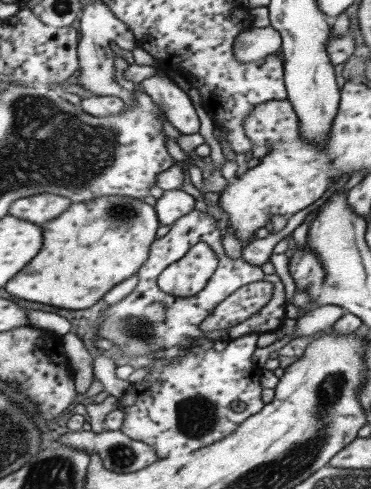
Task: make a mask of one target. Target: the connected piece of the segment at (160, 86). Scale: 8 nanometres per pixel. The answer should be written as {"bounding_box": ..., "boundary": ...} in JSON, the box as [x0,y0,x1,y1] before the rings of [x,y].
{"bounding_box":[138,73,199,135],"boundary":[[[166,73],[165,76],[153,74],[151,77],[138,82],[138,84],[141,87],[141,92],[144,92],[151,101],[155,102],[155,105],[162,111],[167,121],[169,121],[180,134],[191,135],[197,133],[199,129],[199,119],[195,114],[195,110],[193,110],[193,104],[190,102],[186,93],[180,90]]]}

